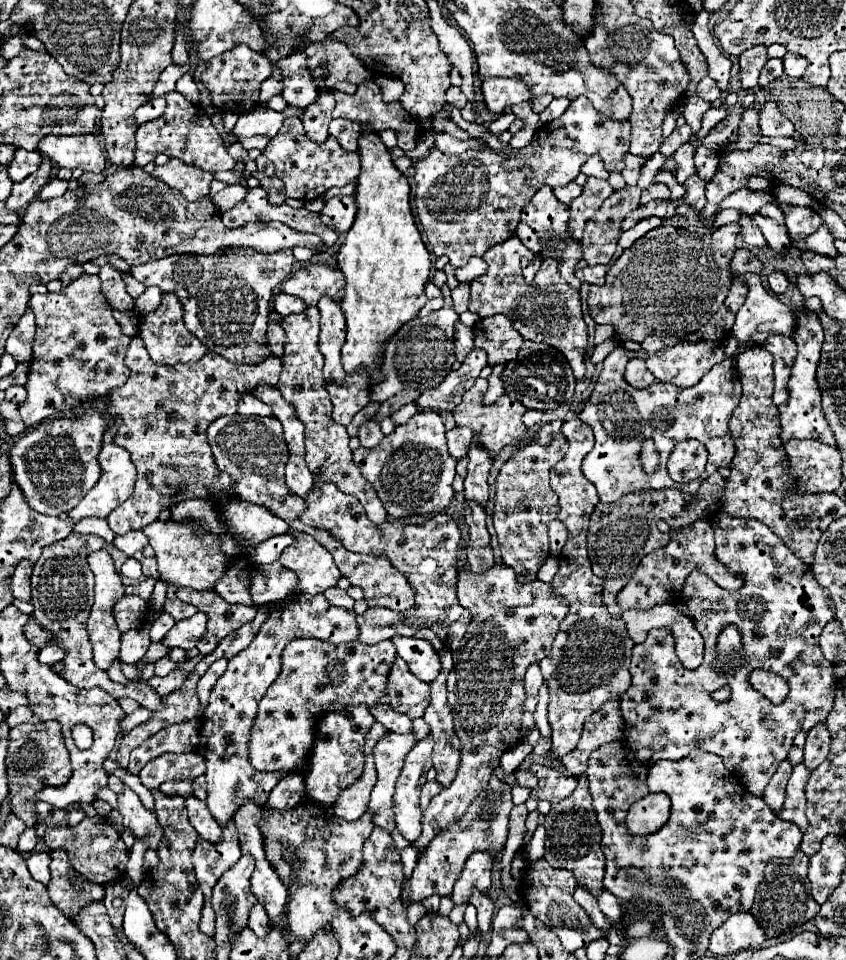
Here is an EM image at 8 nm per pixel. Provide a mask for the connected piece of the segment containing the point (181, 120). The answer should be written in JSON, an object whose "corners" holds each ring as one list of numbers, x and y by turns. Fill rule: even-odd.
{"corners":[[169,92,165,94,167,100,167,110,161,118,141,124,137,128,137,146,135,146,135,164,145,166,147,162,153,162,157,154,167,154,171,158,179,158,187,164,193,164,201,170,207,172,217,172,217,170,231,170,235,160,227,154,227,148,223,146,221,136,213,128,209,116,205,110,199,106,191,104,185,100,179,92]]}

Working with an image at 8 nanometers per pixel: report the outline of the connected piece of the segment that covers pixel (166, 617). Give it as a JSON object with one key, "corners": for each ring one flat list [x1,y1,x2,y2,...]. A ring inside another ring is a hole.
{"corners":[[163,612,151,626,151,640,157,642,157,640,163,640,163,636,175,626,175,620,171,618,171,614]]}

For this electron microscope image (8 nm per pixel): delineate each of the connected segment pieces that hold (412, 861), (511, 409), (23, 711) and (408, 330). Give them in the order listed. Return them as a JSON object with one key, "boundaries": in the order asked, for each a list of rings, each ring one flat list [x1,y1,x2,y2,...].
{"boundaries":[[[409,845,401,852,401,863,403,866,403,887,408,883,418,859,418,852]],[[479,378,475,382,475,386,471,390,465,392,461,404,455,406,453,410,453,418,455,418,455,424,457,426,469,426,479,442,479,446,491,456,491,458,497,458,505,448,511,448,511,446,517,446,519,442,525,440,529,428,523,424,523,414,527,412,527,408,519,402,519,400,511,400,511,396,503,394,497,402,493,404,483,404,483,396,487,392,489,384,485,378]],[[19,706,19,708,15,708,15,710,11,710,7,714,7,720,5,722,7,722,9,728,15,728,15,726,25,724,25,722,29,722,29,724,37,722,37,716,33,716,33,712,29,712,27,706]],[[437,270,433,274,433,282,441,288,445,296,445,306,437,312,431,312,425,318,415,318,409,320,395,332,387,342,385,342,385,358,383,358,383,380,373,386,371,390,371,400,383,402,389,396,395,396,397,392,411,388,425,392,429,388,437,388,441,380,449,374,449,360,455,360,455,324,459,322,459,314,455,314,453,300,451,300,451,288,447,284,447,276,443,270]]]}

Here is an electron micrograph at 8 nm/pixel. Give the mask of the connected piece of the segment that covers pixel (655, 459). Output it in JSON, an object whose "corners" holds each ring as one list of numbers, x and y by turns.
{"corners":[[643,440,641,466,643,466,645,474,653,474,659,468,659,454,657,454,657,448,655,448,653,440]]}

